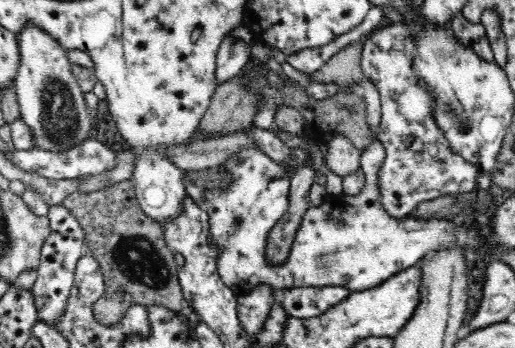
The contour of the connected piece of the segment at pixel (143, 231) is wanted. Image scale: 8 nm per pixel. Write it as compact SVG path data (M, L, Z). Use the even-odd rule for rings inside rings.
M132 179L89 193L73 192L62 201L61 205L67 208L80 223L84 231L85 248L99 262L104 273L106 291L93 305L93 314L99 324L105 327L121 325L125 313L133 305L141 305L147 309L151 305L159 305L177 313L185 307L186 301L178 278L179 267L175 262L172 249L167 245L164 229L141 209Z

